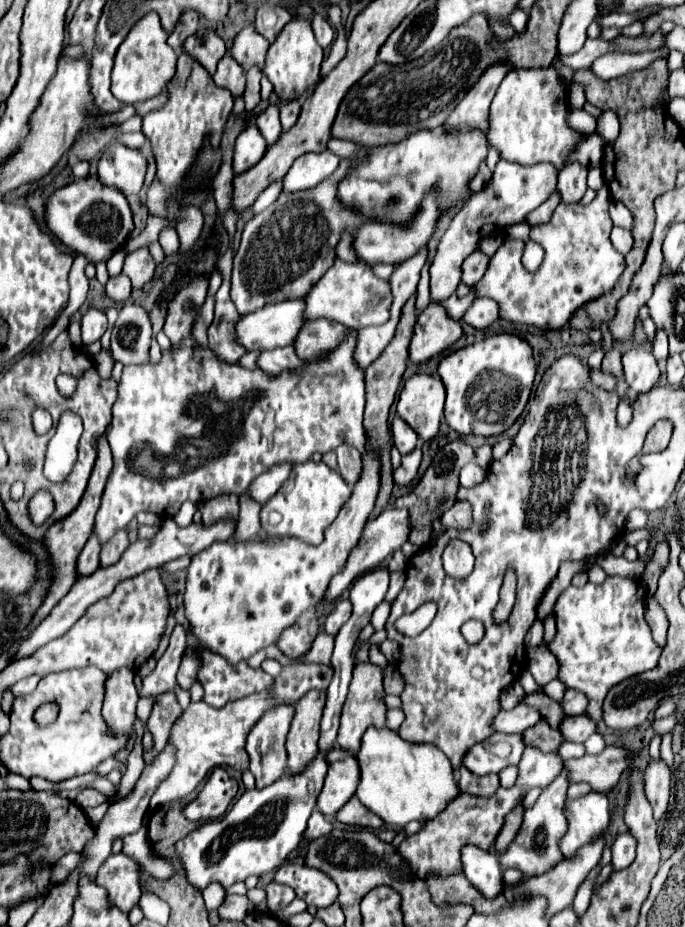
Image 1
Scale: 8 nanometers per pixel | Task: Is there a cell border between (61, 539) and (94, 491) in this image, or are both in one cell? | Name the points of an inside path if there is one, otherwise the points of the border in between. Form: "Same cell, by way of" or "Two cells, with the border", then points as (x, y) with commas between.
Same cell, by way of (82, 518)

